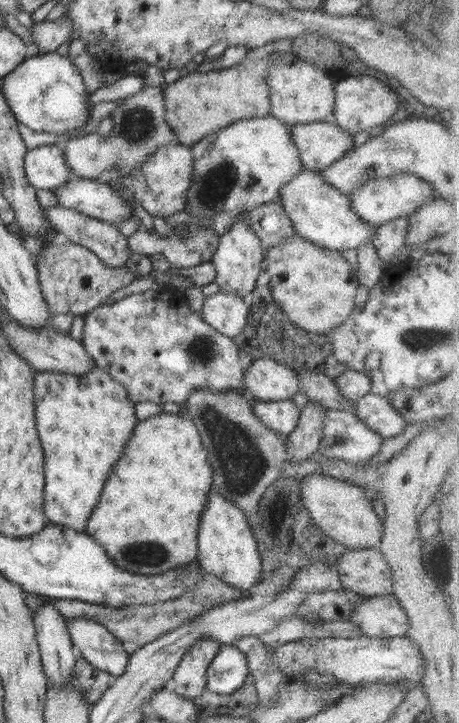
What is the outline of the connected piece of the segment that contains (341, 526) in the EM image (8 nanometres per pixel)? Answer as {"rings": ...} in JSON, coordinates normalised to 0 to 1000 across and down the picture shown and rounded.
{"rings":[[[697,654],[660,660],[651,667],[649,693],[675,710],[684,725],[710,741],[743,754],[769,759],[795,759],[828,752],[837,737],[837,721],[815,708],[804,687],[789,674]]]}

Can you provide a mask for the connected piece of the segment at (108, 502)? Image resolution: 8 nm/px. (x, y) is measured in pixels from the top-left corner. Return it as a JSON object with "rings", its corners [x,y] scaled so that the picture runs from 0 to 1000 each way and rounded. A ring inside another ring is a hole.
{"rings":[[[340,573],[331,578],[318,581],[303,581],[296,592],[288,599],[283,611],[275,614],[270,631],[248,642],[240,649],[240,664],[231,664],[220,689],[214,690],[209,703],[200,707],[200,714],[192,719],[187,728],[187,739],[220,752],[240,770],[240,775],[257,784],[272,787],[275,791],[290,791],[292,794],[314,795],[346,795],[366,788],[377,788],[388,783],[410,780],[414,776],[427,775],[431,769],[429,739],[436,733],[436,719],[440,719],[442,705],[451,696],[451,686],[464,675],[462,646],[449,621],[440,618],[436,599],[423,585],[405,578],[399,573]]]}

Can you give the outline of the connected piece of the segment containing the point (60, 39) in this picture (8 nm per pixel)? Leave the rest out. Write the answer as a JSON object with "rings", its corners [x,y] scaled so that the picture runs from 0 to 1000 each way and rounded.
{"rings":[[[137,21],[120,29],[87,29],[61,40],[87,71],[109,73],[137,69],[157,57],[155,39],[155,28]]]}

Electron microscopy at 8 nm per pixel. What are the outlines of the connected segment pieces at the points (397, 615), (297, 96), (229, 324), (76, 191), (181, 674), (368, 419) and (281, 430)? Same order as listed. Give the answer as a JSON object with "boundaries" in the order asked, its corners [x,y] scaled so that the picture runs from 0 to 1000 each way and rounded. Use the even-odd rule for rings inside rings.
{"boundaries":[[[[856,822],[789,828],[760,859],[782,866],[786,877],[815,881],[882,880],[891,867],[887,849]]],[[[636,71],[593,72],[586,77],[595,80],[577,108],[590,144],[586,158],[627,173],[721,166],[730,142],[728,112],[715,107],[710,98]]],[[[475,402],[444,415],[438,440],[466,456],[510,467],[536,451],[542,427],[534,412]]],[[[163,245],[115,266],[126,275],[126,282],[168,290],[187,299],[231,306],[248,313],[253,308],[266,307],[294,296],[292,288],[264,274],[259,263],[251,263],[251,260],[244,260],[237,254],[216,254],[205,248]]],[[[431,884],[405,900],[375,941],[383,943],[379,957],[410,967],[434,964],[449,953],[449,931],[466,906],[479,895],[466,884]]],[[[802,544],[776,555],[776,573],[802,593],[821,598],[837,607],[863,603],[882,595],[885,580],[854,563],[850,550]]],[[[606,553],[606,556],[562,555],[549,557],[547,567],[575,589],[597,596],[610,607],[623,606],[656,580],[656,563],[647,556]]]]}

